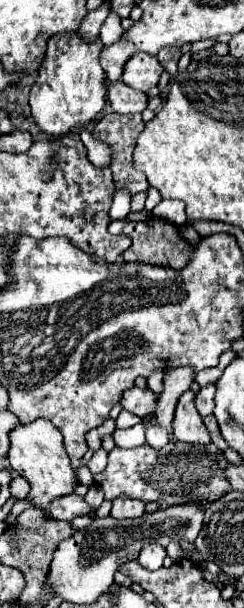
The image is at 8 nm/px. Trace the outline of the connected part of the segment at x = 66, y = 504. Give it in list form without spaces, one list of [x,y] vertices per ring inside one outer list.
[[[66,494],[66,496],[60,496],[60,498],[56,498],[56,500],[50,502],[48,514],[54,520],[68,520],[70,522],[74,516],[90,514],[90,508],[88,508],[88,504],[84,502],[82,496],[78,496],[78,494]]]

